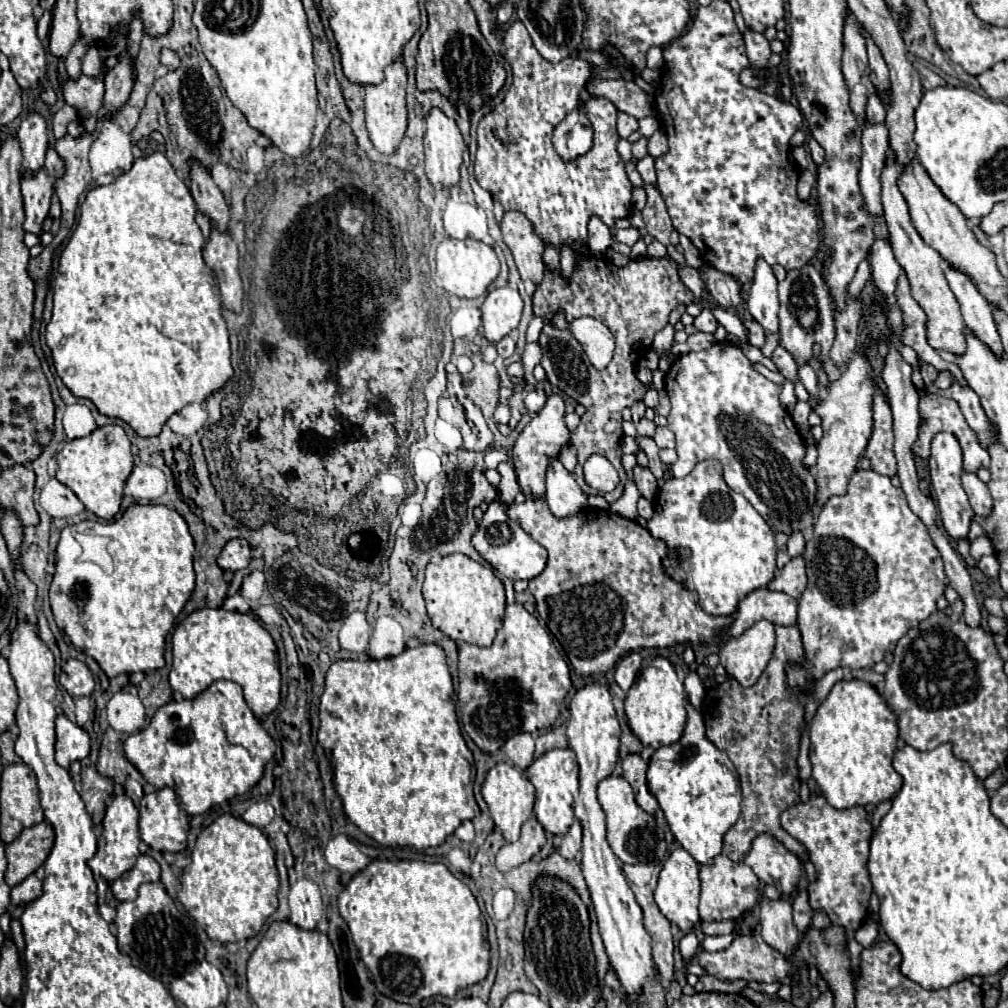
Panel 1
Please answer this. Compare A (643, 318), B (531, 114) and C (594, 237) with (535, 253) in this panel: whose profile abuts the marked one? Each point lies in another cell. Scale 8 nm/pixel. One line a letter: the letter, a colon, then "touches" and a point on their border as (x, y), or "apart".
A: touches (542, 276)
B: touches (530, 221)
C: apart

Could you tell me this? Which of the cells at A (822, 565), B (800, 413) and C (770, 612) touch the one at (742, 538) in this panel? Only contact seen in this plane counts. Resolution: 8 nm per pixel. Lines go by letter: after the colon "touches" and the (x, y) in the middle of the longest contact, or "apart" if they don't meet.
A: apart
B: apart
C: touches (746, 595)

